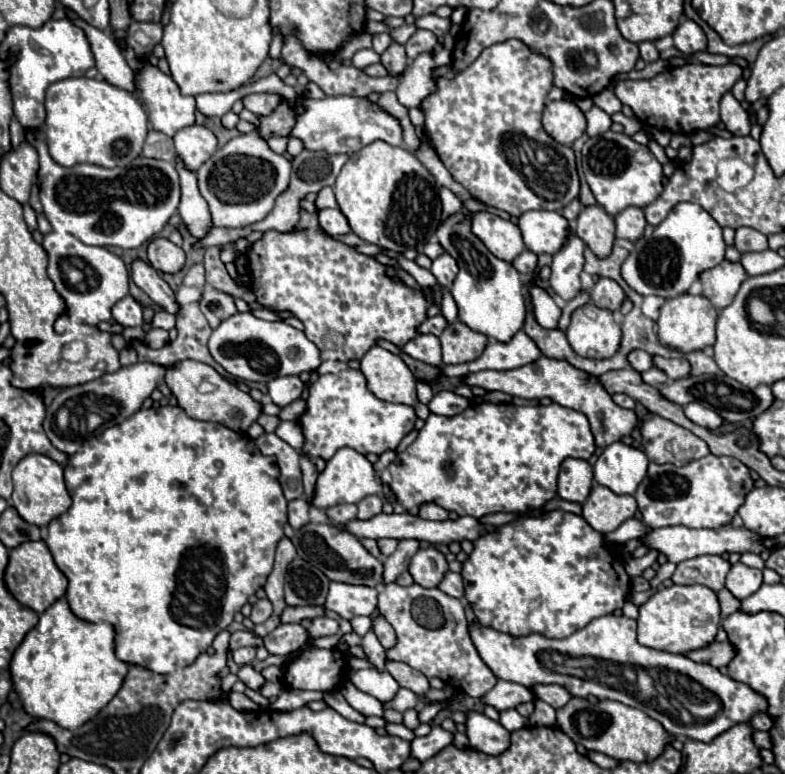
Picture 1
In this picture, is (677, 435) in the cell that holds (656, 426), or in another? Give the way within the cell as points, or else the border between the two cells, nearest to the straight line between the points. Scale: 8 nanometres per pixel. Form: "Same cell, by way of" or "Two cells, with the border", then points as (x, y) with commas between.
Same cell, by way of (667, 431)

